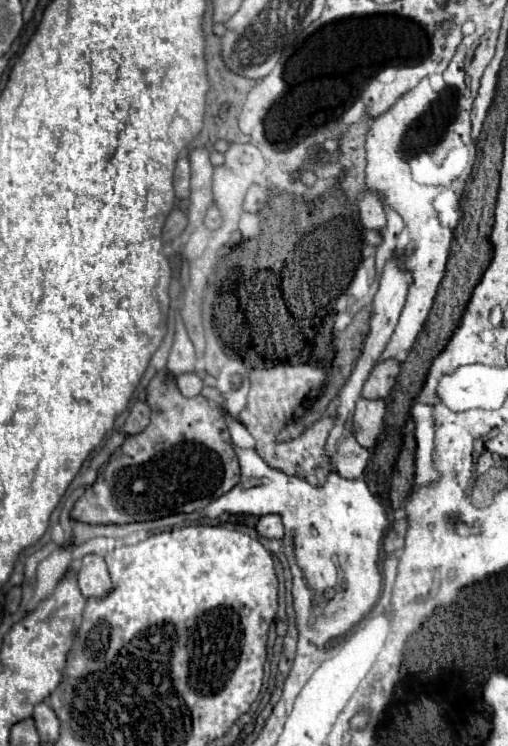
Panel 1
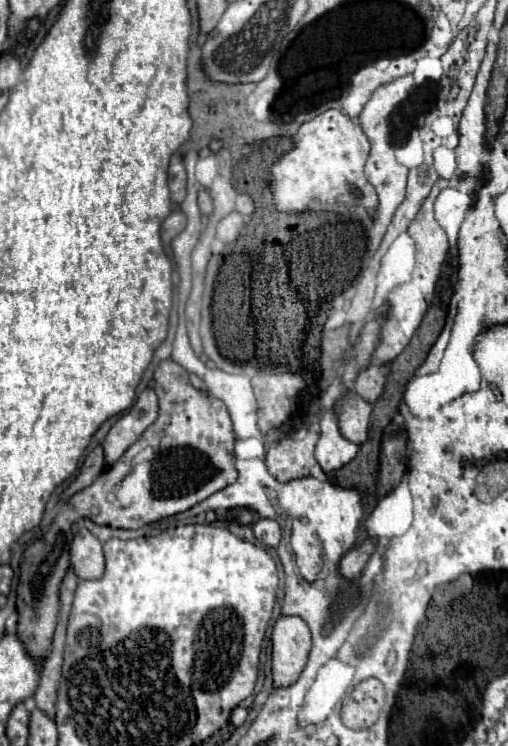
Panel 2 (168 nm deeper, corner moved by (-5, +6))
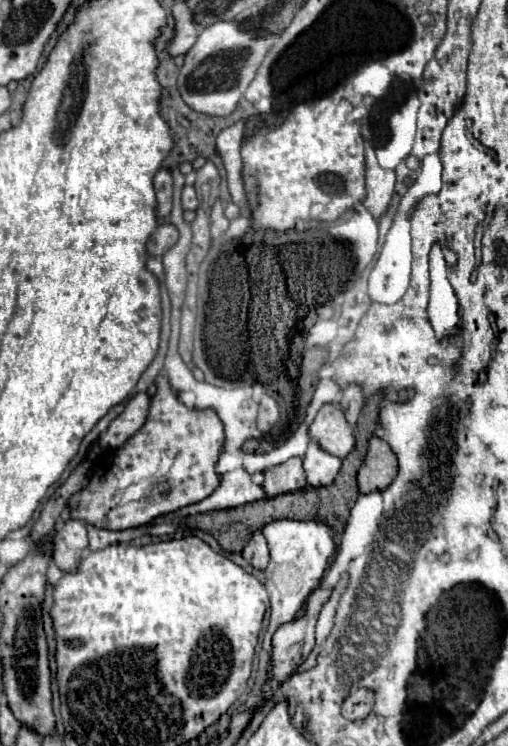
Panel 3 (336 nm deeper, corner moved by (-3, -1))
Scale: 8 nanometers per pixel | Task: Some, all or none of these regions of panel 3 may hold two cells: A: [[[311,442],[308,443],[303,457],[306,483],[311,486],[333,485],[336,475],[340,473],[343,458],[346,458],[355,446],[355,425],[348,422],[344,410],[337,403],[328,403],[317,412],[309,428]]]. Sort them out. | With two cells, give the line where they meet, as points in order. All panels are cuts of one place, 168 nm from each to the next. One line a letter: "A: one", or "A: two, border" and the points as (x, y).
A: two, border (311, 439), (315, 439), (328, 452), (342, 459)

